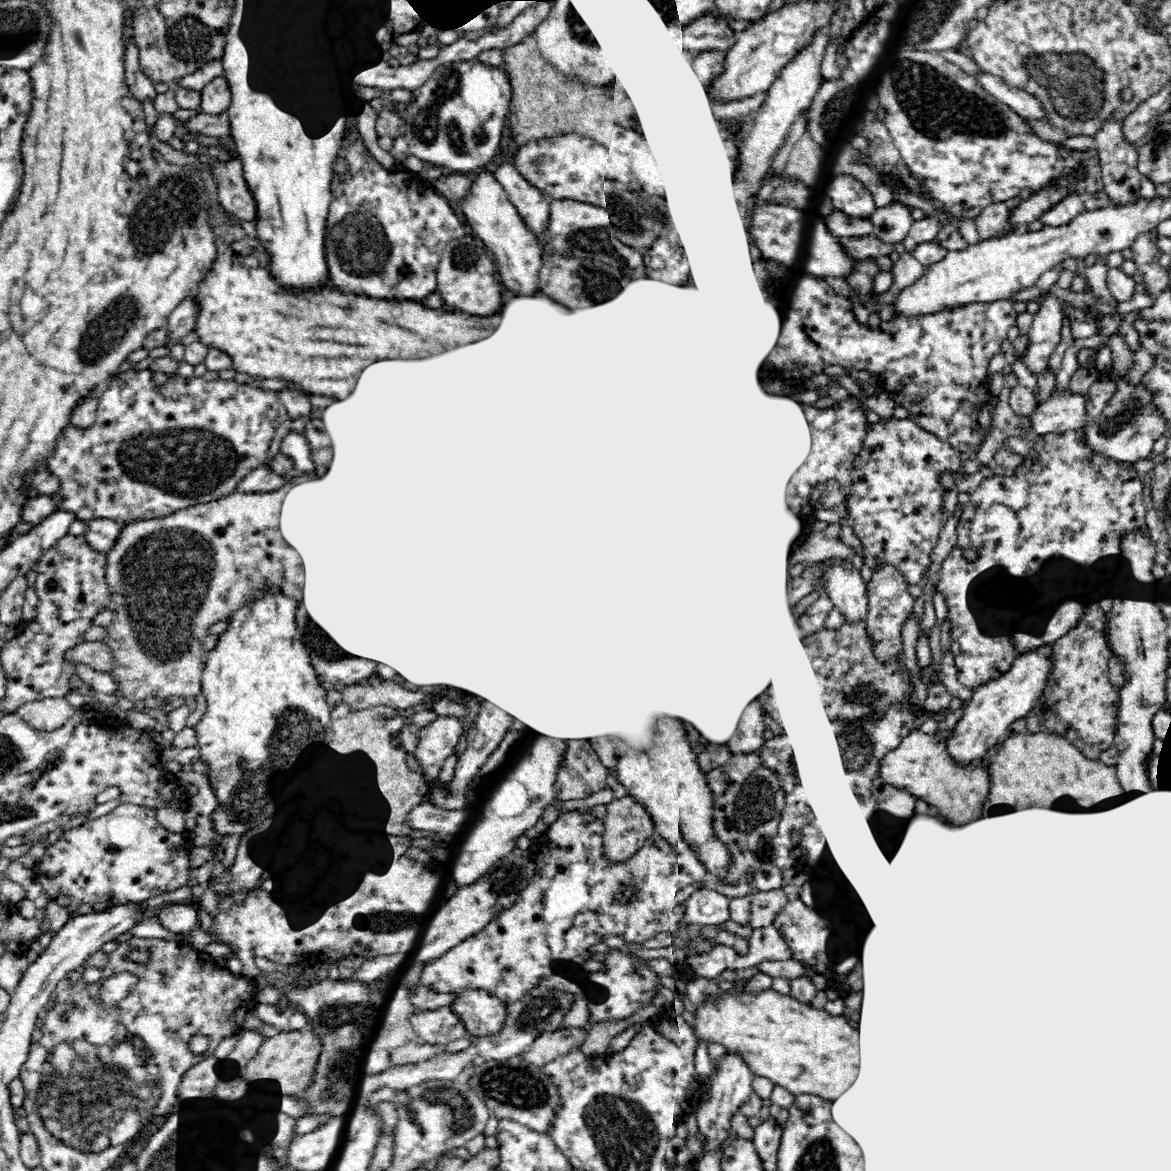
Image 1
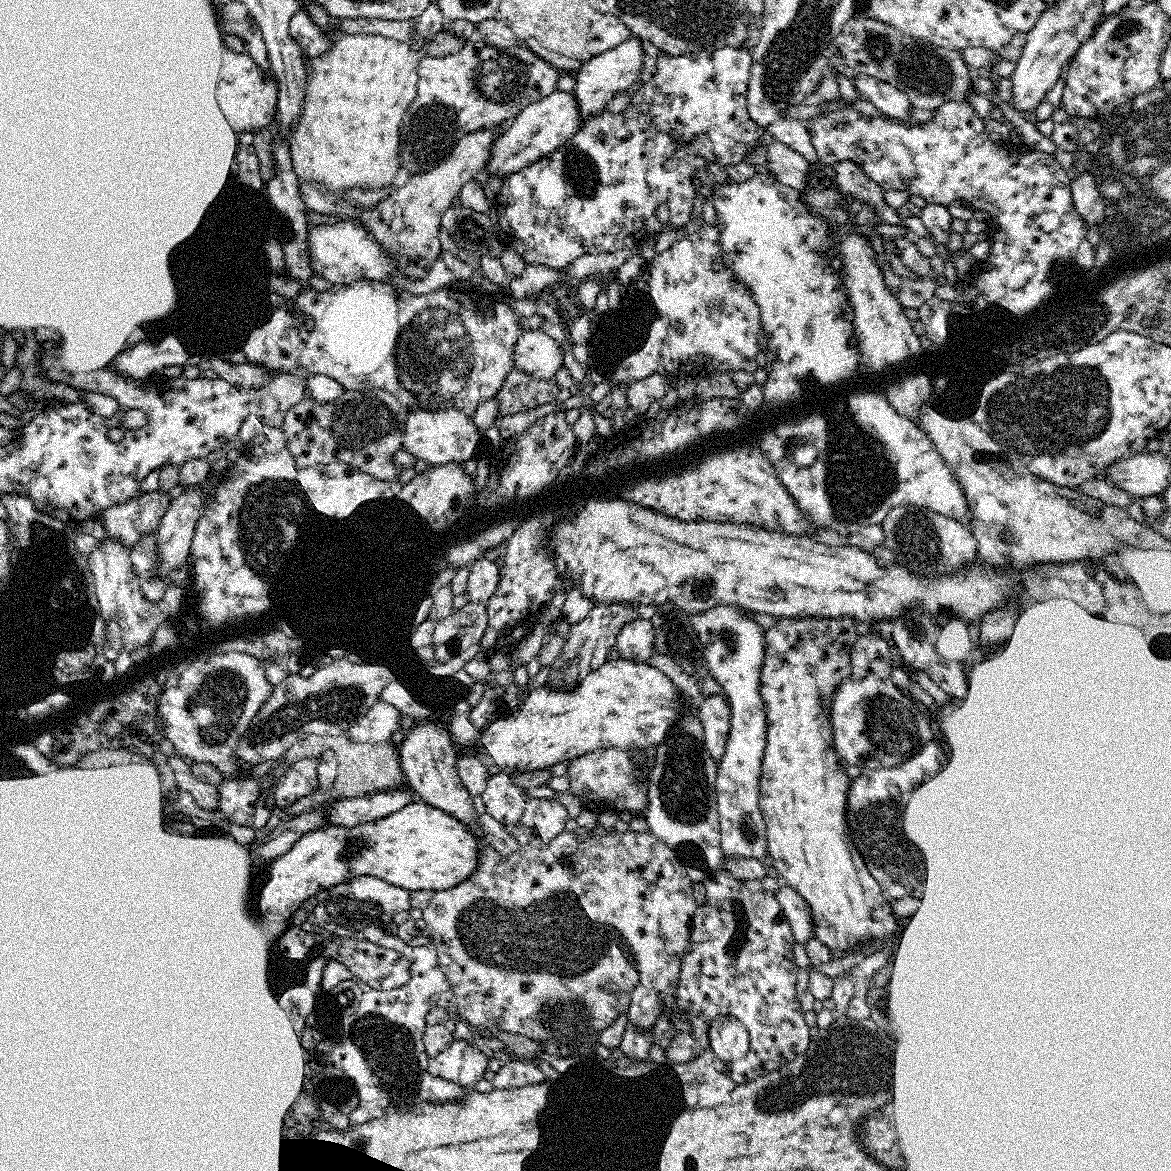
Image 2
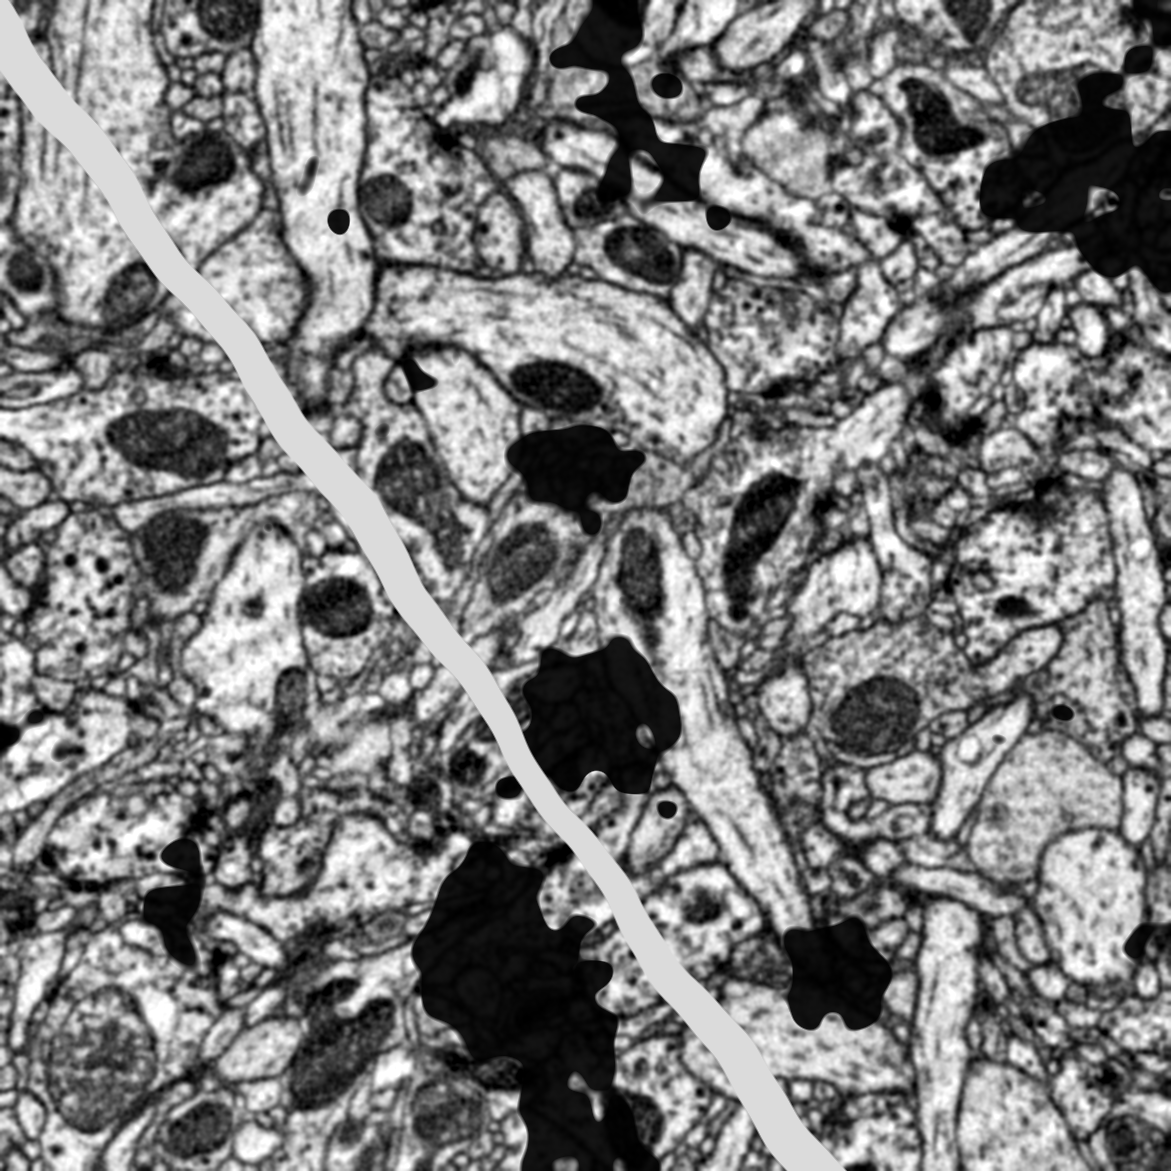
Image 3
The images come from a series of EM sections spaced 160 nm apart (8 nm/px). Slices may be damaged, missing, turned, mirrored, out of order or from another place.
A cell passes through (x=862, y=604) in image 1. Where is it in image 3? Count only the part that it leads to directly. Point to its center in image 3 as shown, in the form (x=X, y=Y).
(x=850, y=579)

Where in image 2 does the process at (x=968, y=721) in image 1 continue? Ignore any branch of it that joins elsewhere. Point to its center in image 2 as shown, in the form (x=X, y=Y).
(x=536, y=130)

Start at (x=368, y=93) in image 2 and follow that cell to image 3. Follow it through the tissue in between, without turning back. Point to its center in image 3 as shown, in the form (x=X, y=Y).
(x=1050, y=784)

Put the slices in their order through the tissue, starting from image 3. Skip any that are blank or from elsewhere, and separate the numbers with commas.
3, 1, 2

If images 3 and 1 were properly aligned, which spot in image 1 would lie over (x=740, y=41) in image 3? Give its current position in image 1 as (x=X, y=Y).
(x=782, y=33)

